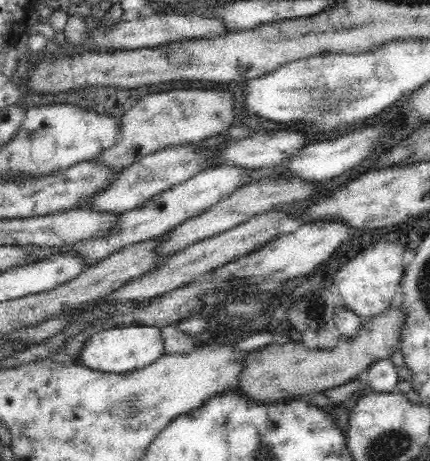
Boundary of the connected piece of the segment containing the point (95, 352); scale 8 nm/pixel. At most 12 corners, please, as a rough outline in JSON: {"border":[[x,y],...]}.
{"border":[[115,327],[90,336],[82,365],[137,371],[163,355],[158,327]]}

